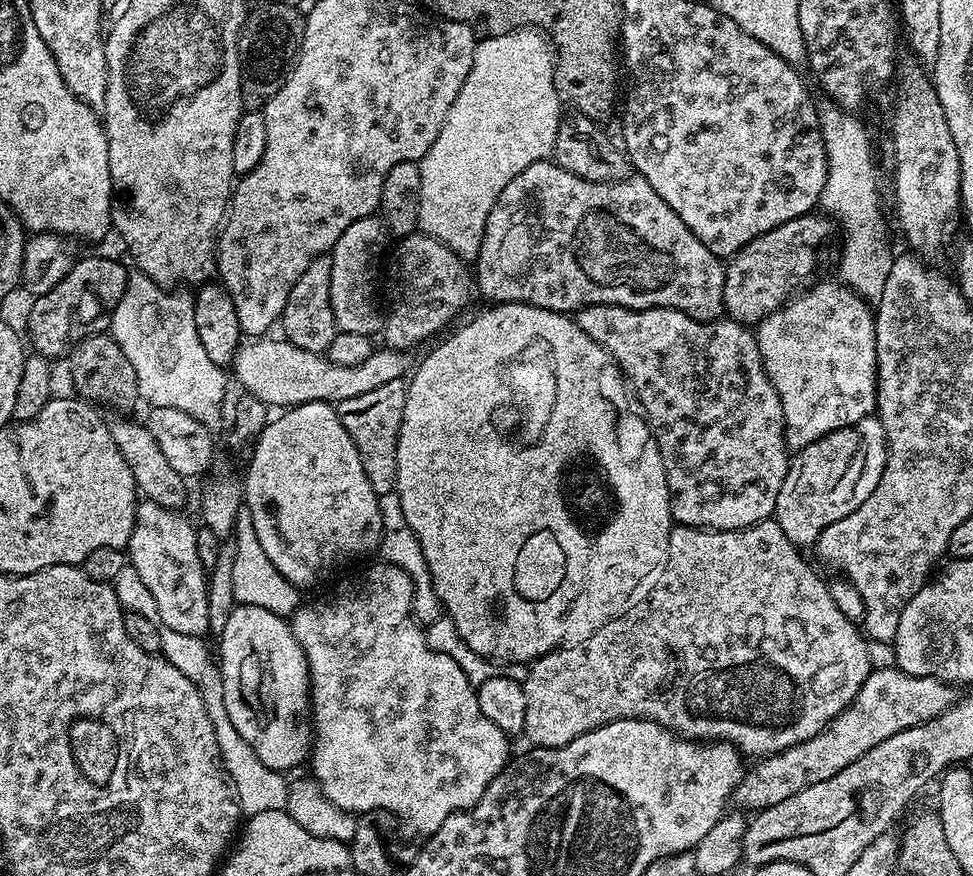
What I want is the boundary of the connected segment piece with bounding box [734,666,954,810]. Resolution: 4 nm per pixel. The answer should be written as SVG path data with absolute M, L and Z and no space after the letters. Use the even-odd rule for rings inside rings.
M895 666L873 667L855 700L840 715L835 716L823 732L785 752L778 752L753 763L756 765L753 768L751 765L738 782L734 804L740 808L752 808L751 810L778 806L778 802L794 798L798 790L806 790L814 786L814 782L826 782L826 778L834 778L834 774L858 762L862 754L874 750L874 746L886 742L886 738L938 718L947 708L952 707L952 692L953 685L935 680L933 676L906 674Z

